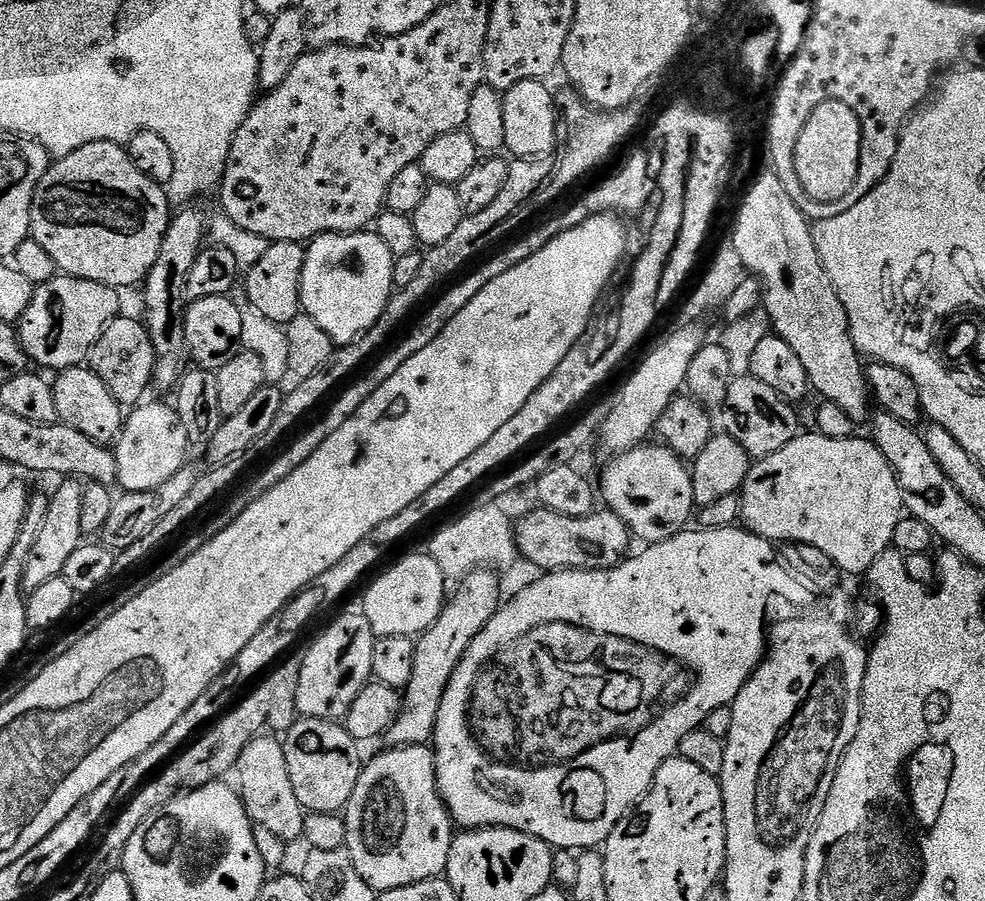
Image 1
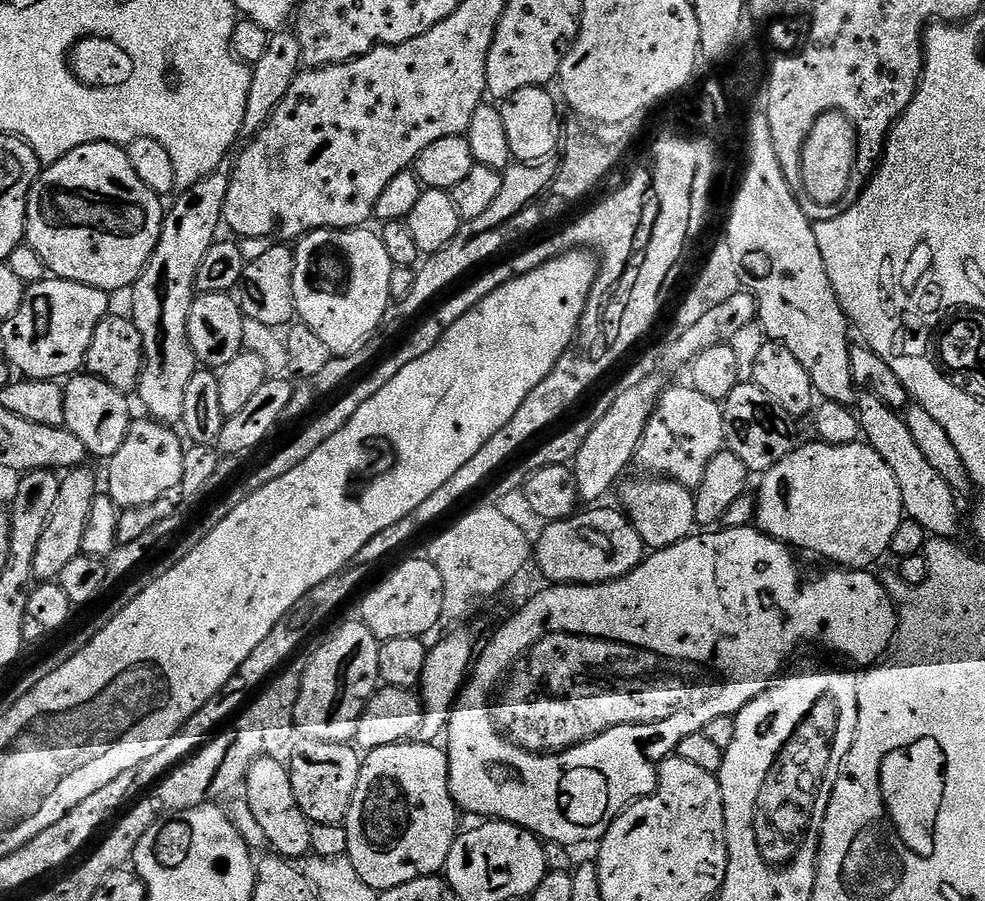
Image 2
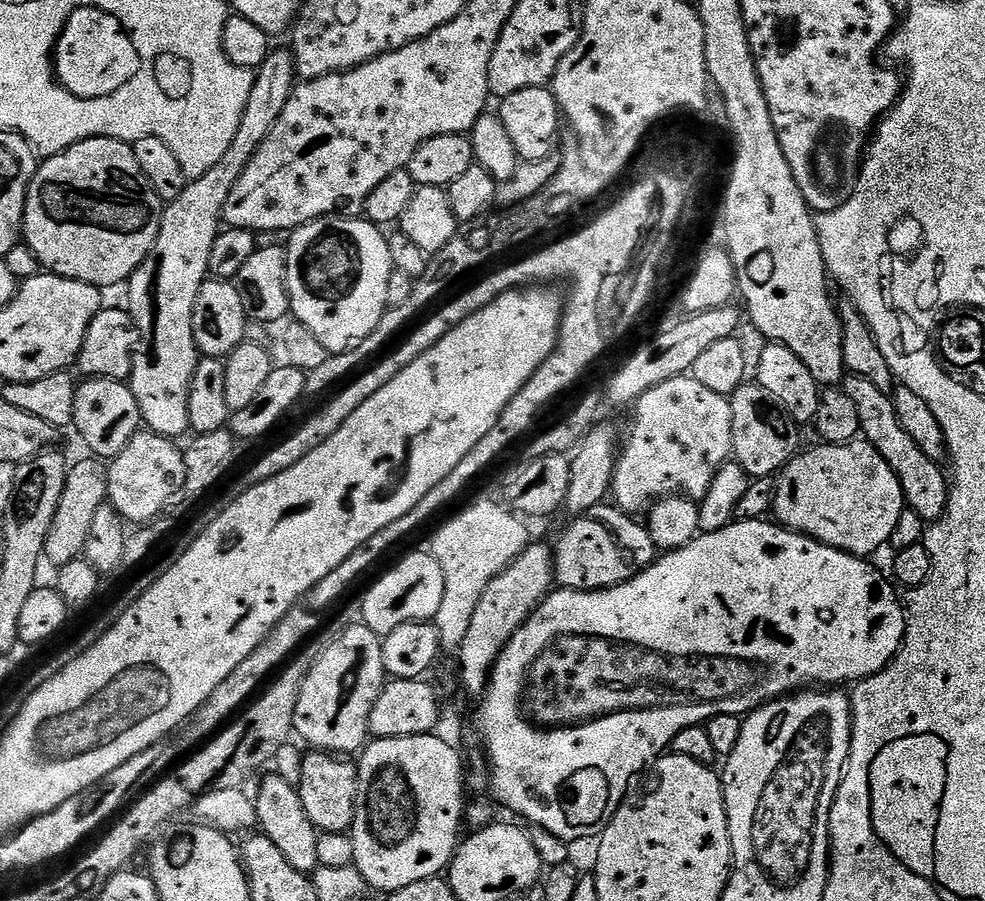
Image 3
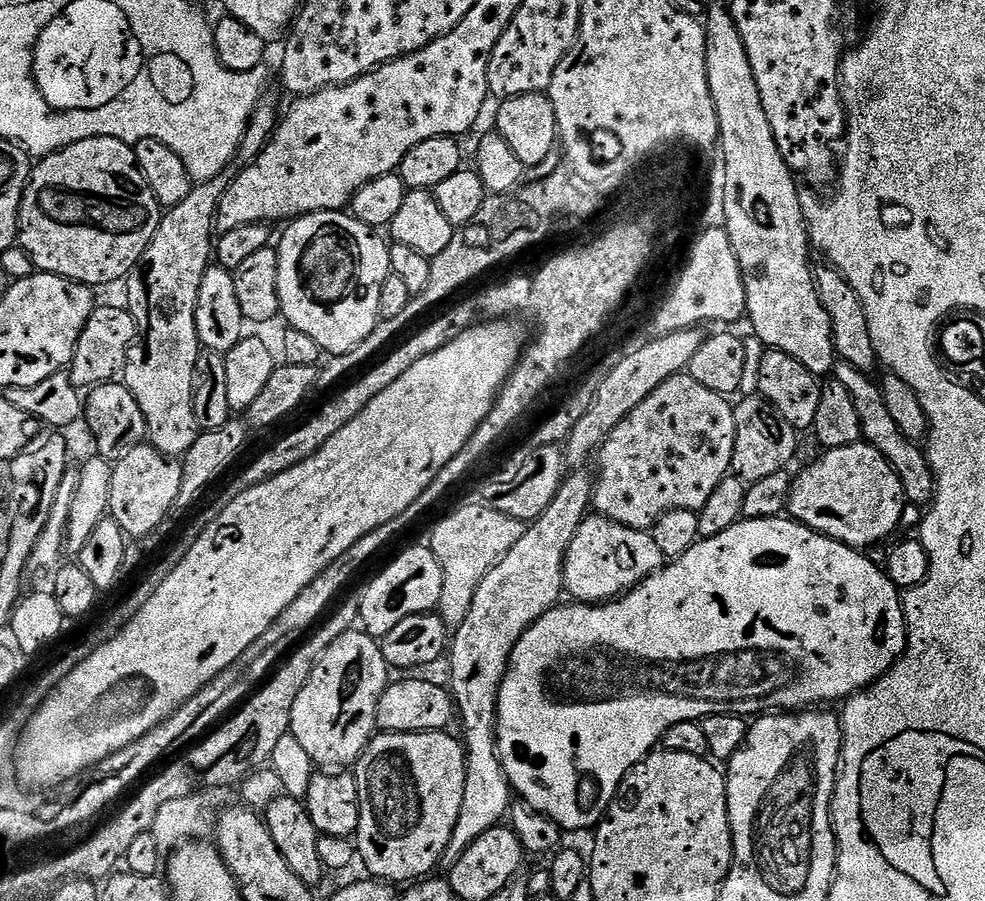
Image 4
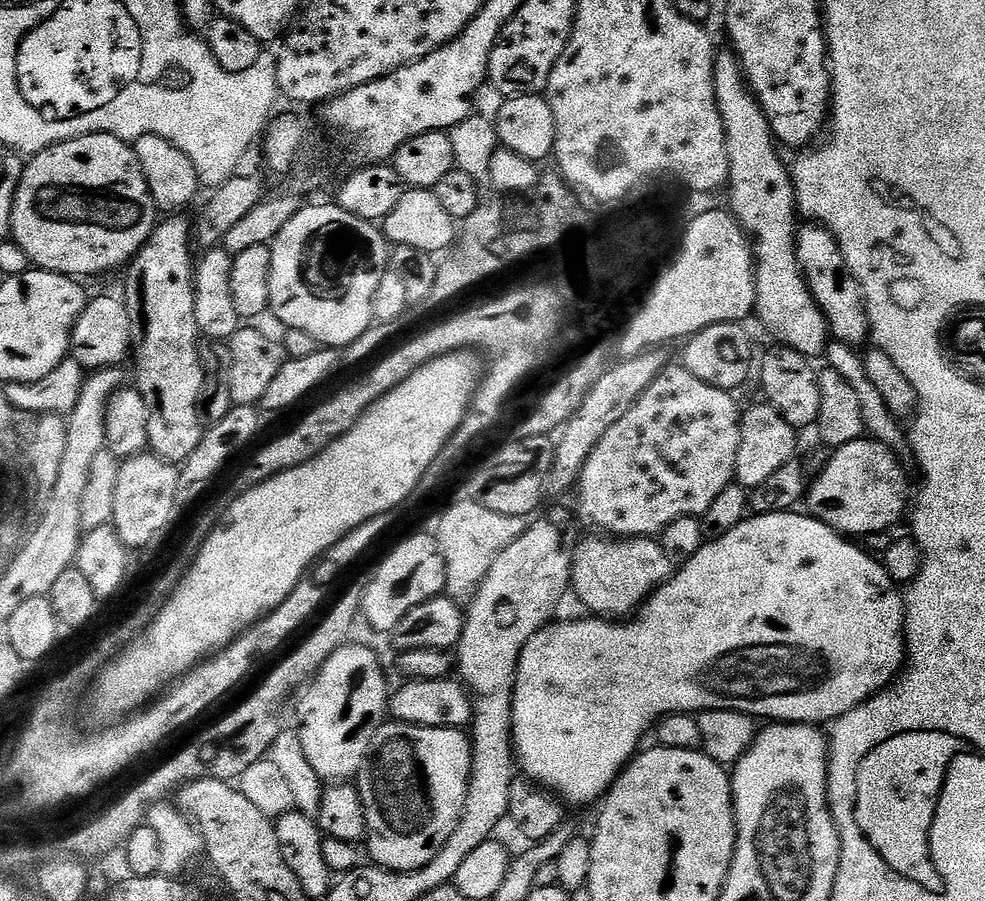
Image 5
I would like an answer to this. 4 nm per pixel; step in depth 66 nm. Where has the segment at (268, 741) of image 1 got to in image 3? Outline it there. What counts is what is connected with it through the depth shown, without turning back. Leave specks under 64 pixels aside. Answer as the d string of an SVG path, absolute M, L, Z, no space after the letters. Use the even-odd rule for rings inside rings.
M268 776L260 784L260 789L254 792L258 828L263 836L270 838L278 850L286 857L286 862L294 866L294 870L312 874L318 867L318 838L320 832L310 822L306 809L302 807L299 791L284 776Z

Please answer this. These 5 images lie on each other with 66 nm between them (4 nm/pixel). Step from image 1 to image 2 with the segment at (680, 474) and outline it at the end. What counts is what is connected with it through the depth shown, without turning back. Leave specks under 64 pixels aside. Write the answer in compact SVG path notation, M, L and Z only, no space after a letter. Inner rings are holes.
M644 478L632 480L624 488L623 511L638 530L649 549L659 550L674 546L678 541L693 535L697 527L696 497L677 480L667 478Z

